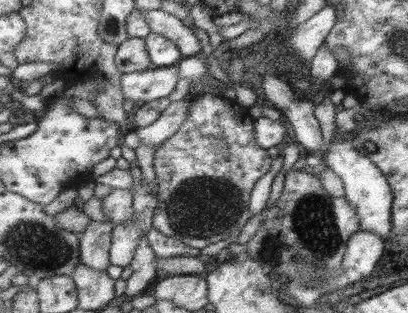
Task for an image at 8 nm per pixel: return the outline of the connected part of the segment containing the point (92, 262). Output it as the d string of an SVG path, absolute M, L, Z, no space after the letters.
M91 221L78 234L80 264L95 271L105 271L110 265L108 250L110 248L111 222Z

